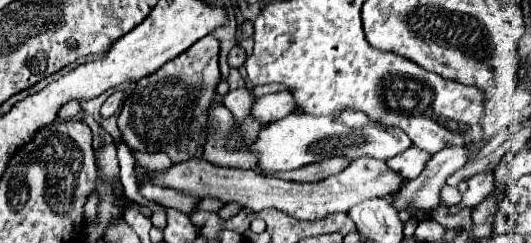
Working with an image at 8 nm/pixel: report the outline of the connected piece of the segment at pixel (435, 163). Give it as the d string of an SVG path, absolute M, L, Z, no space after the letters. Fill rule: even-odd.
M446 147L438 151L436 155L430 157L426 169L414 181L408 181L400 189L394 207L406 209L410 203L414 203L418 209L424 211L438 209L442 205L442 197L440 197L442 185L454 171L462 169L466 161L468 161L468 149Z

